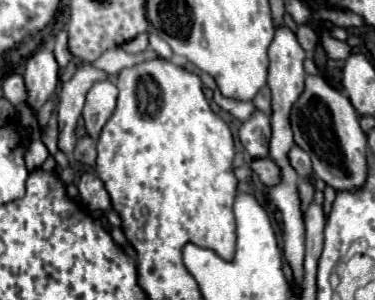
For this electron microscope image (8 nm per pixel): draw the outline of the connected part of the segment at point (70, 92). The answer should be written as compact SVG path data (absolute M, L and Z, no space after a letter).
M83 63L83 67L77 69L75 77L67 83L61 85L59 91L59 151L63 151L65 155L69 155L77 143L77 119L81 115L83 103L85 103L85 95L91 89L93 83L109 79L109 75L101 69L95 69L91 63Z

